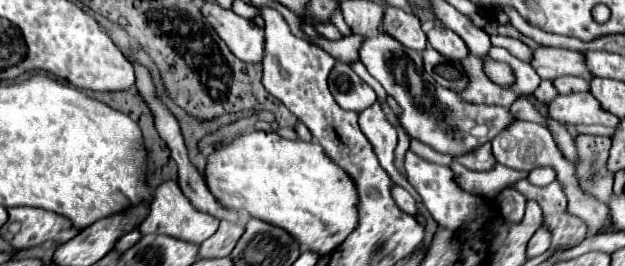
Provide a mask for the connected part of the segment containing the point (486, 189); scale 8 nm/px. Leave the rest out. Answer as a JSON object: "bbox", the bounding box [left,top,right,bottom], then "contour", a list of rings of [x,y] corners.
{"bbox":[451,162,527,200],"contour":[[[453,162],[451,170],[455,172],[457,184],[463,190],[491,198],[491,200],[495,200],[495,196],[501,194],[503,188],[509,188],[515,182],[527,178],[527,172],[511,170],[511,168],[505,168],[499,164],[495,164],[495,168],[489,172],[473,172],[473,170],[467,170],[465,166],[461,166],[459,162]]]}

